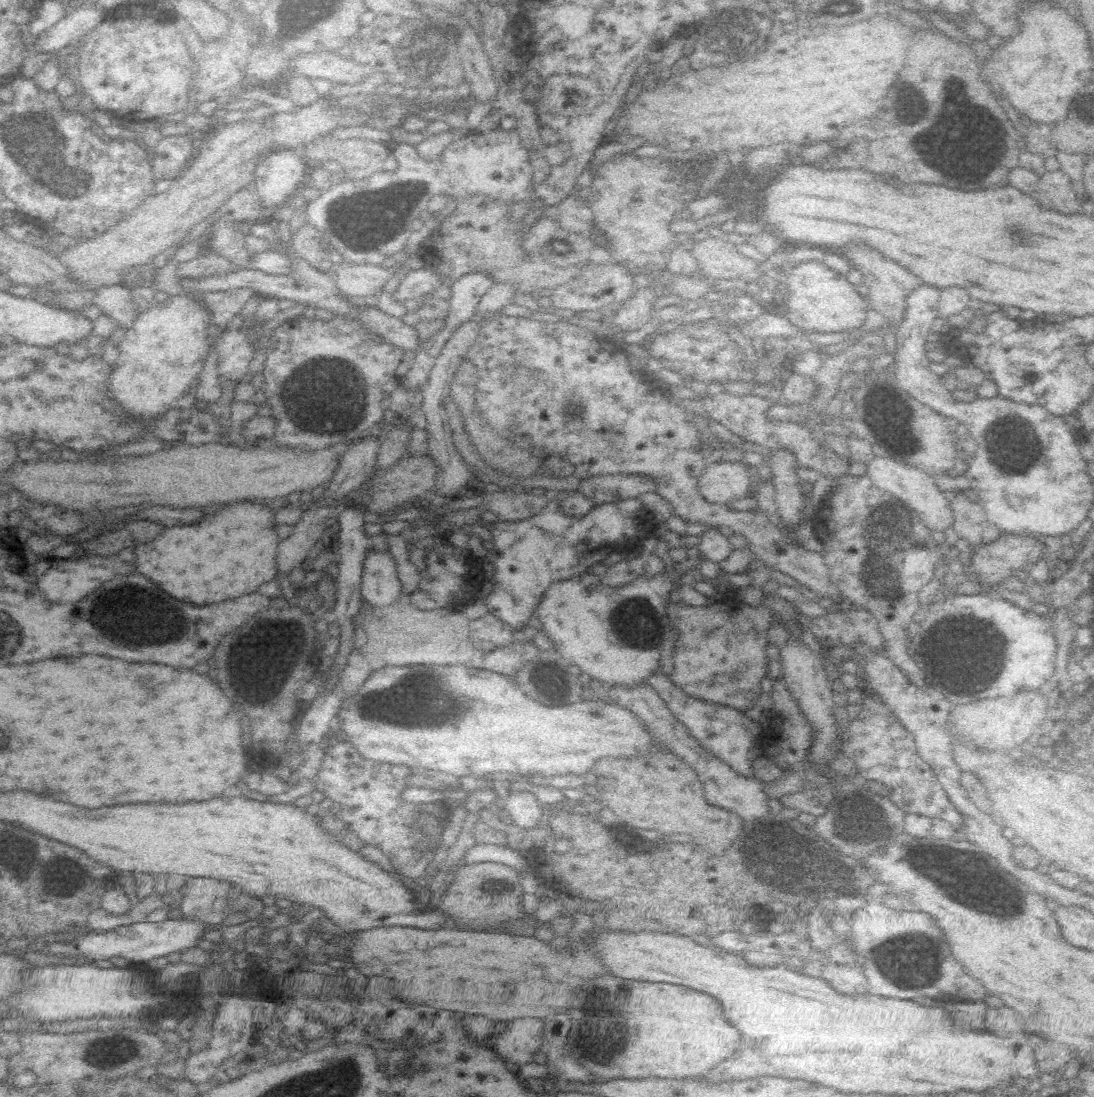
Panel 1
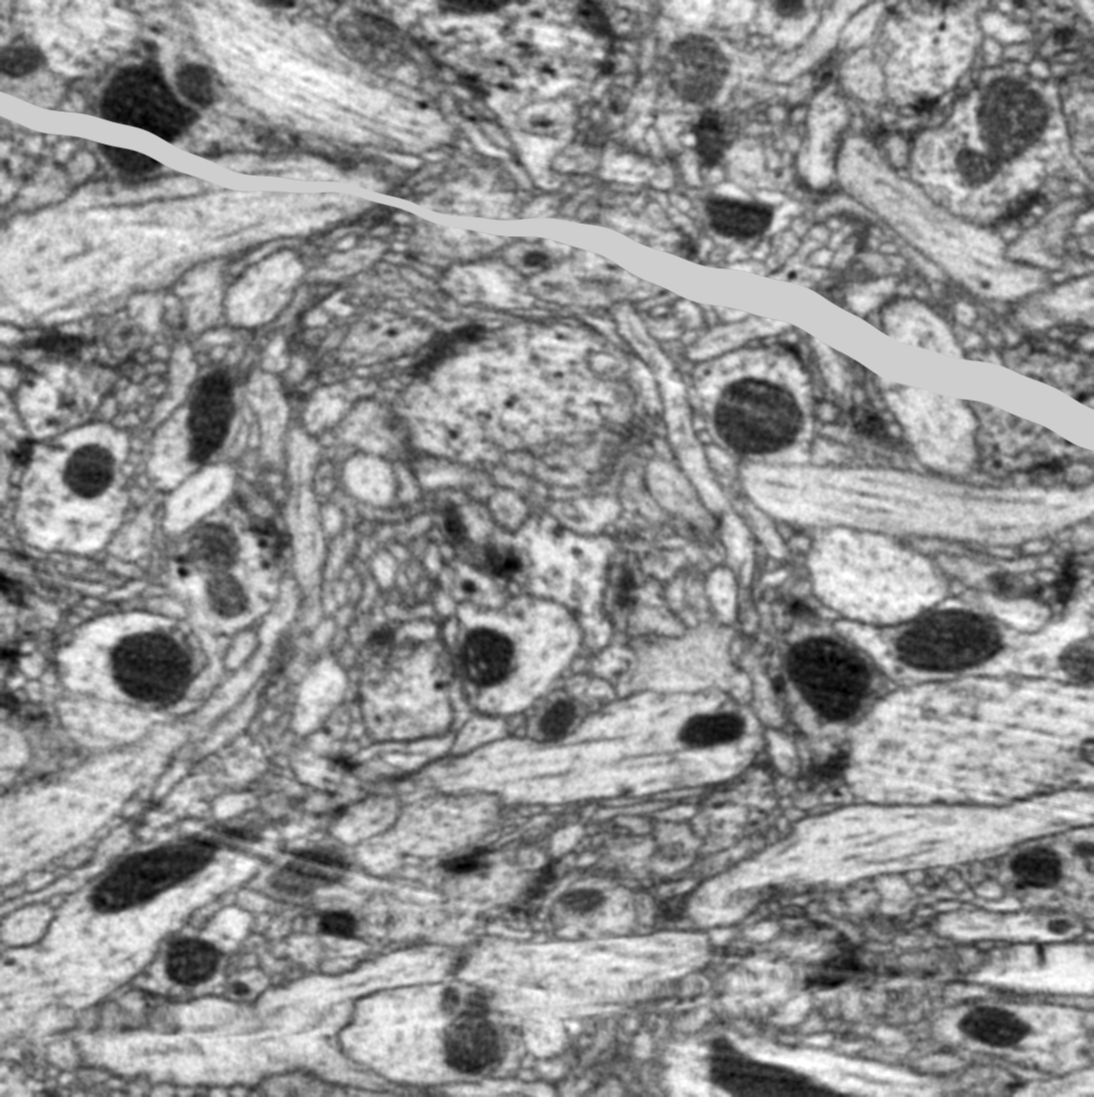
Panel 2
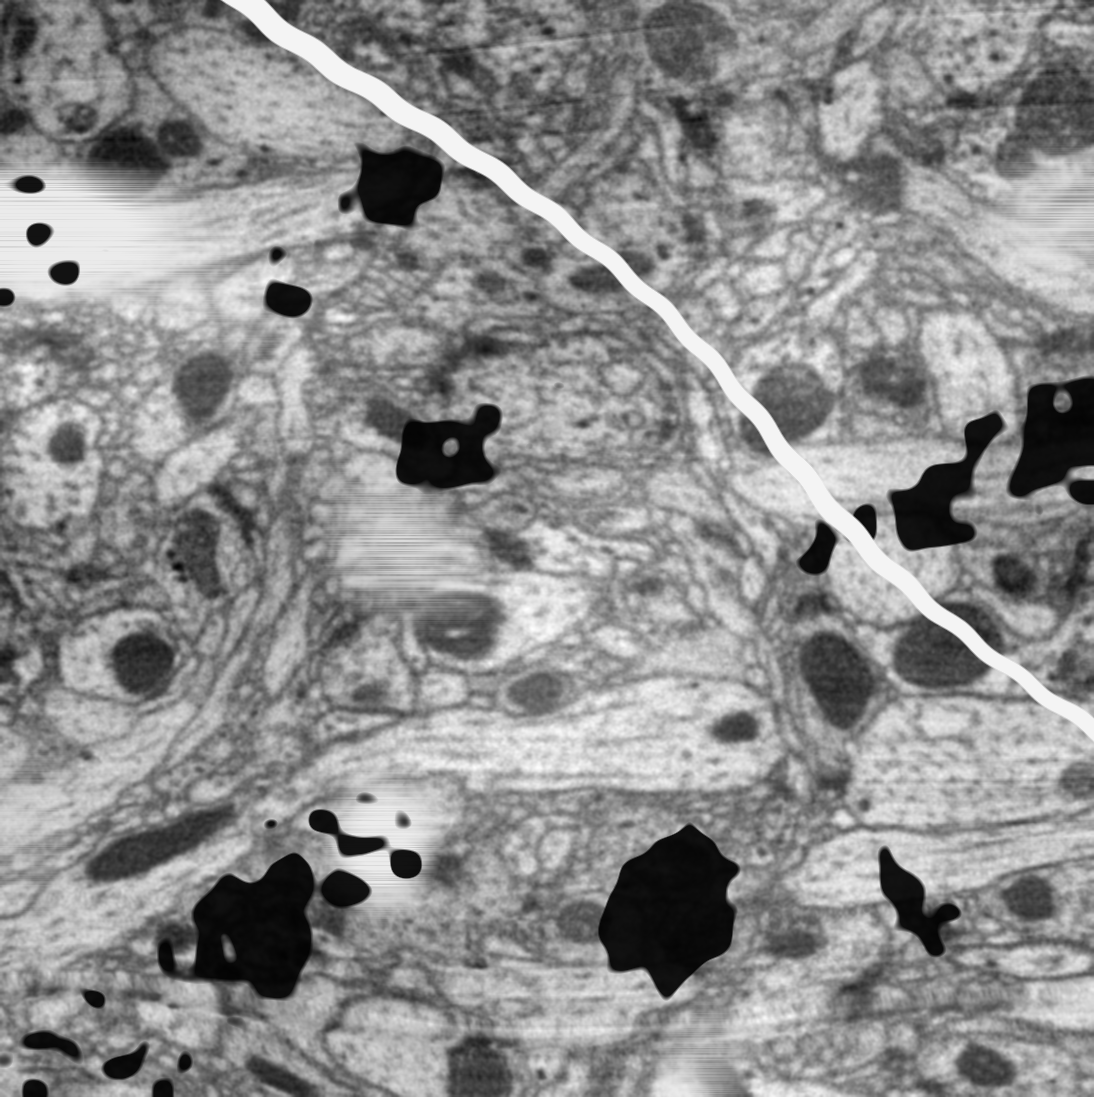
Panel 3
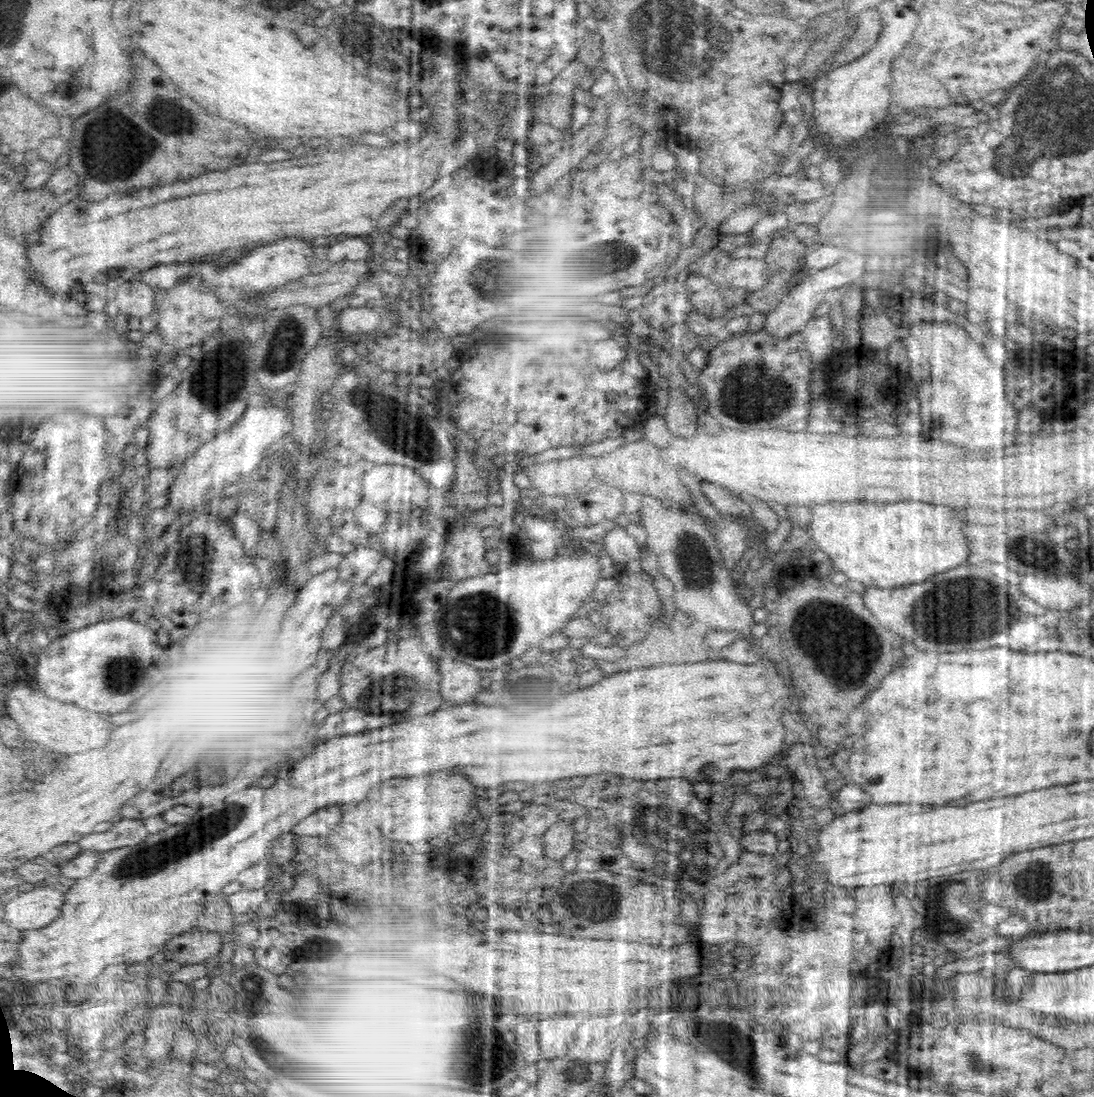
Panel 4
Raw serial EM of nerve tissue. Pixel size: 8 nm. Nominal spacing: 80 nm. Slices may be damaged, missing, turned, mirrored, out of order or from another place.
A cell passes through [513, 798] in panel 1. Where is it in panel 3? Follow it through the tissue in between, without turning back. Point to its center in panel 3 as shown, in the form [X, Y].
[554, 851]

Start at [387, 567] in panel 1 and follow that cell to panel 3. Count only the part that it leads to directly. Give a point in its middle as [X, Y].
[754, 579]

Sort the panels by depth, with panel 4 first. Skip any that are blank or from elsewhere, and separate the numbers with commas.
4, 3, 2, 1

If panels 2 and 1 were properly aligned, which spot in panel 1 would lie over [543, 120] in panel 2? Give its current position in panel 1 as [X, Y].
[575, 100]

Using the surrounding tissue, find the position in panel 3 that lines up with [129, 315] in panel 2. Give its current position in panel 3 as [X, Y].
[112, 308]

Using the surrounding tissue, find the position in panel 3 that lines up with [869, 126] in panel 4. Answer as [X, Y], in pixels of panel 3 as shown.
[874, 125]

